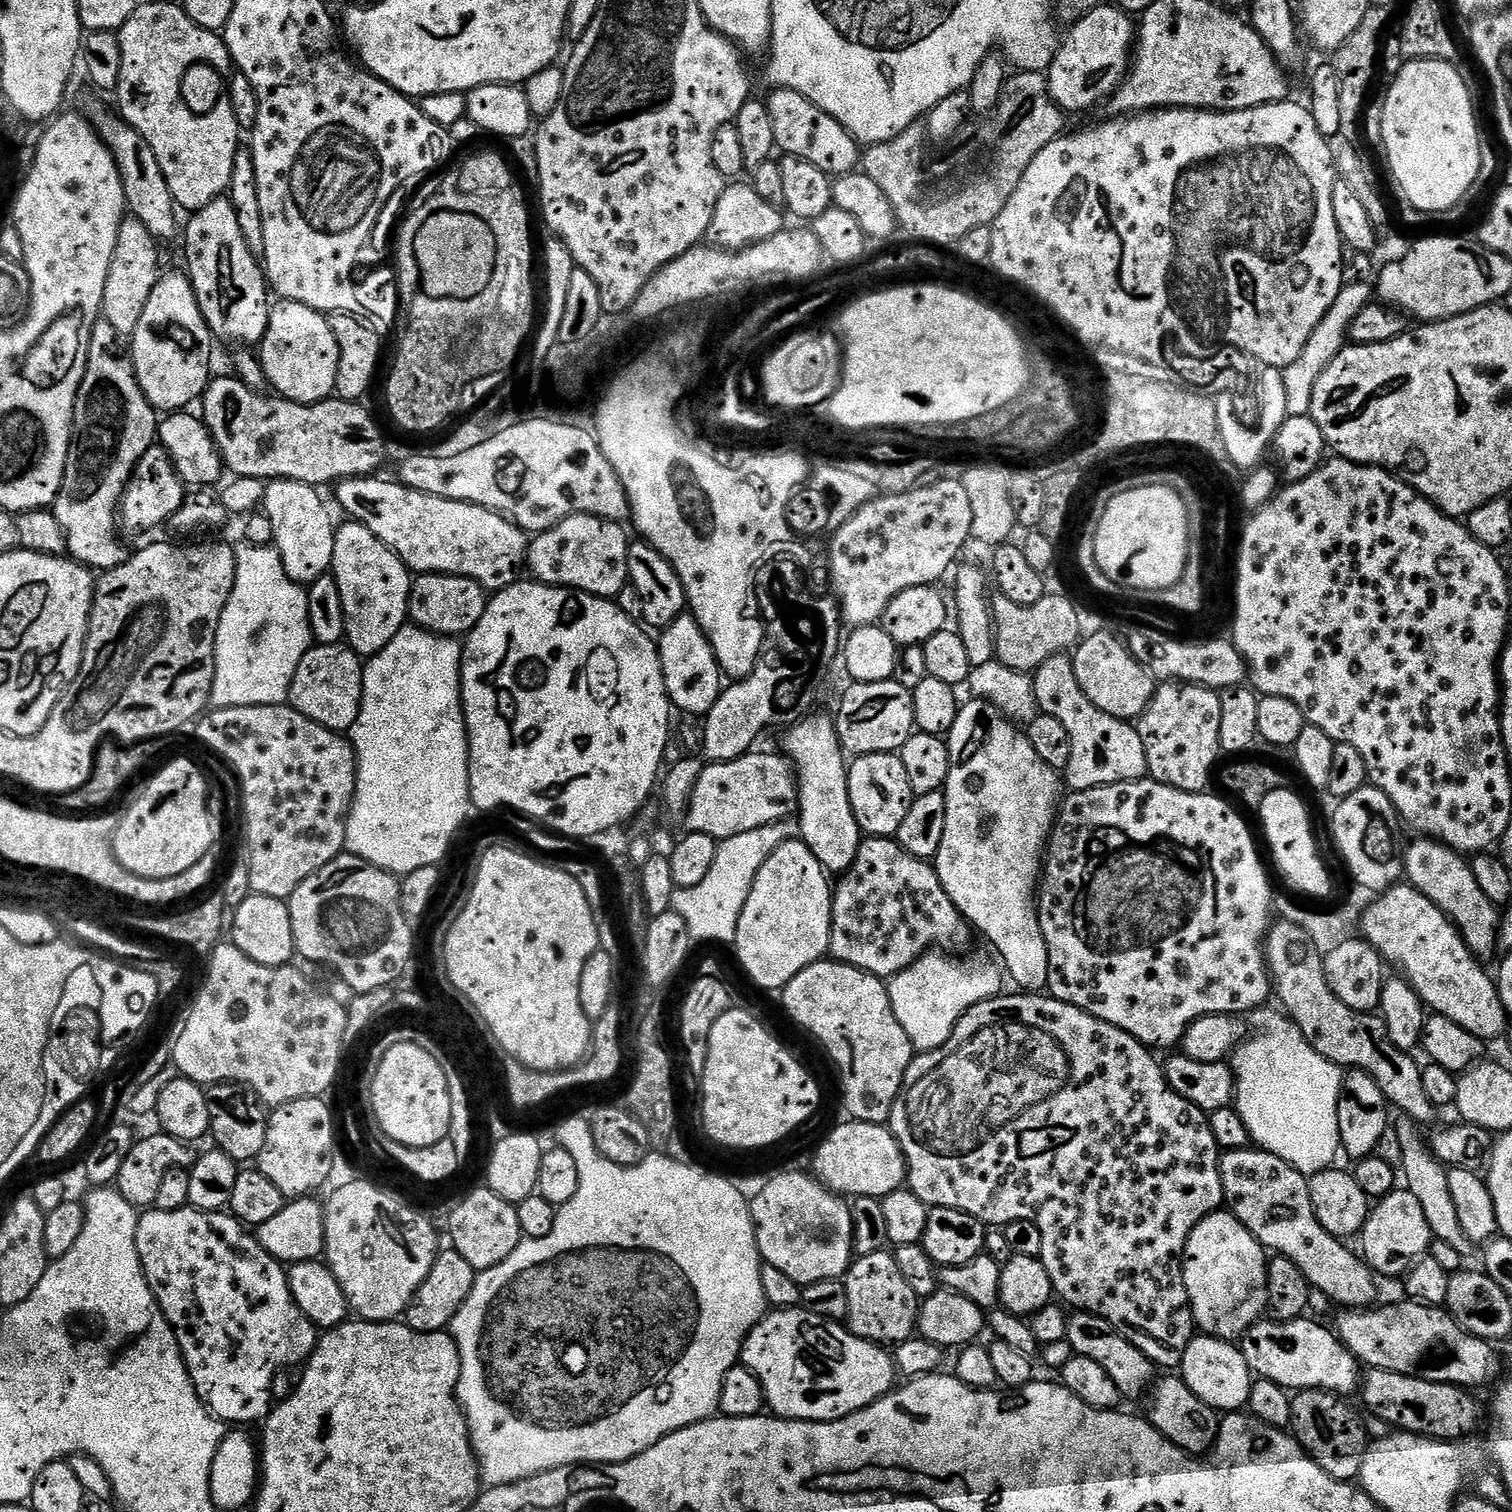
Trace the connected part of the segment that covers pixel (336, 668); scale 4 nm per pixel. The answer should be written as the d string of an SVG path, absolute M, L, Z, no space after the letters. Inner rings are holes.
M347 643L316 644L298 662L290 682L287 703L298 714L306 714L314 722L326 726L331 732L347 733L353 726L362 706L364 664L362 657Z

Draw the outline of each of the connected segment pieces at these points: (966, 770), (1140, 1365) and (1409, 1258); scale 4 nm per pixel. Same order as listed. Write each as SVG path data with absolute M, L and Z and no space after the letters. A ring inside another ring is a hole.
M972 698L969 701L969 704L968 701L961 703L958 718L954 718L954 726L946 737L950 754L950 774L942 789L946 798L946 831L934 857L934 867L956 909L975 931L977 928L996 947L1007 979L1009 976L1021 993L1040 994L1048 986L1050 954L1040 925L1038 885L1048 837L1052 835L1062 800L1062 780L1038 758L1034 746L1030 746L1027 731L1017 727L988 700Z
M1081 1311L1069 1315L1067 1340L1075 1355L1094 1358L1094 1362L1098 1362L1098 1366L1102 1366L1102 1370L1110 1374L1110 1379L1114 1381L1114 1386L1118 1386L1125 1401L1136 1400L1143 1392L1145 1395L1157 1379L1157 1365L1150 1358L1146 1358L1146 1354L1142 1354L1142 1350L1138 1350L1134 1342L1126 1342L1126 1338L1122 1338L1122 1334L1115 1332L1110 1322L1102 1318Z
M1393 1190L1388 1196L1379 1197L1371 1205L1368 1221L1364 1224L1362 1241L1364 1252L1362 1259L1377 1277L1407 1277L1418 1260L1429 1255L1433 1242L1433 1234L1426 1222L1426 1214L1422 1214L1422 1206L1418 1198L1407 1190Z

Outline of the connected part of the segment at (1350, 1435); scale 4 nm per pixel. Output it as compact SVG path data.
M1298 1392L1292 1396L1291 1435L1304 1448L1310 1460L1313 1460L1330 1478L1355 1481L1362 1470L1363 1456L1368 1450L1370 1439L1365 1428L1365 1417L1359 1416L1348 1405L1349 1401L1333 1392Z

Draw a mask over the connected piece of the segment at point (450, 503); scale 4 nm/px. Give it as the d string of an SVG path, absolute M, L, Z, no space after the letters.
M379 475L355 476L353 480L341 480L335 485L336 500L345 512L345 517L355 523L365 524L380 541L389 548L408 567L409 573L427 574L441 572L443 576L465 576L476 580L489 593L495 594L502 588L509 588L517 583L516 576L526 564L529 537L526 533L507 520L499 516L494 510L483 508L470 502L458 502L450 498L438 498L434 494L422 494L418 490L392 480L379 480Z

